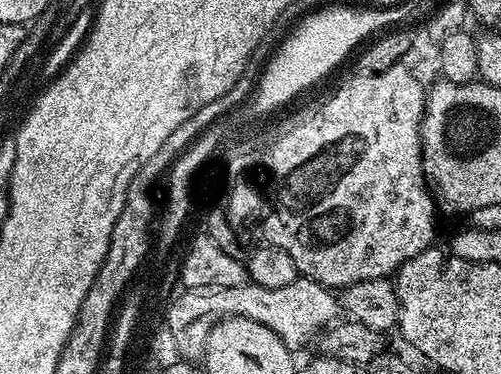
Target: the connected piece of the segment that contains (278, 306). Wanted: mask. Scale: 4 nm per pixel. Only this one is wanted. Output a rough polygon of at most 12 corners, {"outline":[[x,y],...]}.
{"outline":[[299,277],[264,289],[182,293],[166,311],[169,342],[192,358],[228,315],[302,347],[340,315],[331,288]]}

